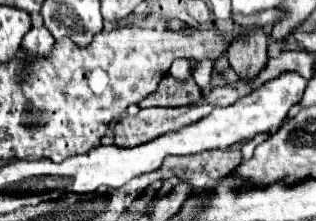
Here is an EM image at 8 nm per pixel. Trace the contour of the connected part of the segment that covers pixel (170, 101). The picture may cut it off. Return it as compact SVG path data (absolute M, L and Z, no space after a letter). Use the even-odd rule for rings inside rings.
M165 75L161 79L157 91L149 97L145 97L139 107L181 107L189 105L193 101L201 99L201 89L193 79L187 81L177 81L171 75Z

